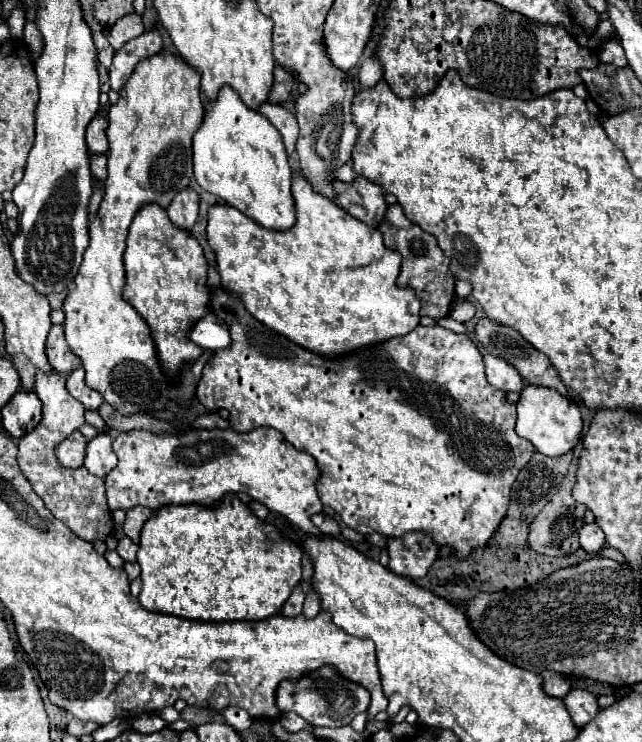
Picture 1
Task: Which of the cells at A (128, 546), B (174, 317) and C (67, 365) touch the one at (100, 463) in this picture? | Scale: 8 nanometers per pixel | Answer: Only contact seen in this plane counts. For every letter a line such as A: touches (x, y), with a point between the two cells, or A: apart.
A: apart
B: apart
C: apart

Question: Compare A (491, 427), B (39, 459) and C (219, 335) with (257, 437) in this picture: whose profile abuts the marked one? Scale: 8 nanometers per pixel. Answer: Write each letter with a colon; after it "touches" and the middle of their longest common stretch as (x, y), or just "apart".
A: touches (294, 448)
B: touches (105, 495)
C: apart

